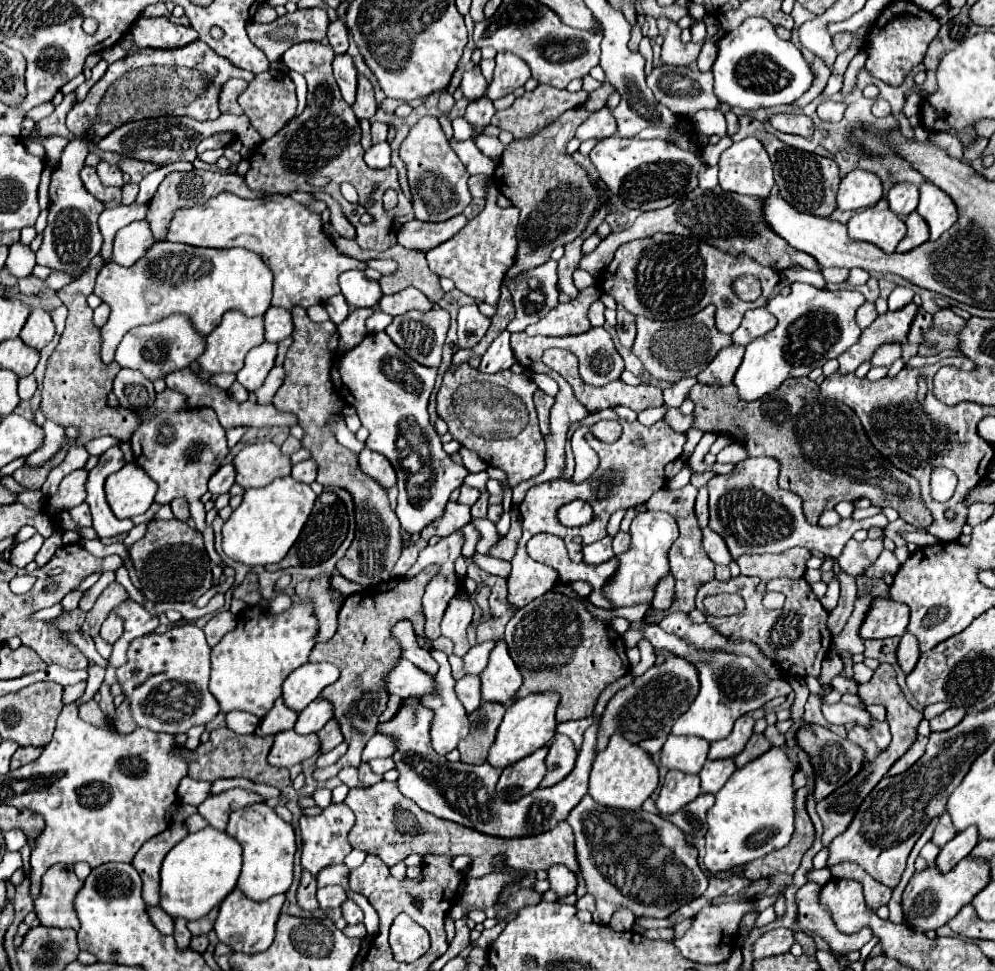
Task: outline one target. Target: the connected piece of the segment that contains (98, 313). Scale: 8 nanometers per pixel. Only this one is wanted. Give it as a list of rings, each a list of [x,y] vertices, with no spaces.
[[[101,303],[93,313],[93,323],[99,328],[101,328],[108,320],[110,314],[110,308],[107,304]]]

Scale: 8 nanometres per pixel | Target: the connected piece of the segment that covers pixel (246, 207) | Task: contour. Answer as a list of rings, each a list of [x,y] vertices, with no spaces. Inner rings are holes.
[[[219,193],[217,197],[211,197],[203,205],[189,207],[189,209],[179,209],[175,211],[167,237],[163,241],[177,241],[193,247],[245,247],[249,251],[255,251],[263,257],[265,263],[271,265],[271,271],[275,275],[273,281],[273,305],[293,309],[295,305],[301,307],[311,307],[317,303],[325,303],[329,297],[337,295],[337,279],[343,271],[349,269],[367,269],[367,263],[361,263],[357,259],[351,259],[347,255],[341,255],[333,241],[323,233],[323,223],[315,213],[305,209],[301,203],[293,201],[291,197],[285,195],[275,195],[267,199],[241,199],[231,193]]]

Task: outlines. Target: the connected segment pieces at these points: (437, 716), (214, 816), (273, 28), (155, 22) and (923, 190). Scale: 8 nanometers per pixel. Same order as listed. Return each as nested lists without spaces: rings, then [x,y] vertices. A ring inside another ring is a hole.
[[[431,649],[433,659],[439,663],[439,673],[437,673],[437,689],[441,697],[421,697],[419,703],[427,709],[433,711],[433,721],[431,721],[431,747],[439,755],[447,755],[449,751],[455,749],[455,745],[469,735],[469,719],[459,705],[459,699],[455,695],[455,679],[451,677],[451,665],[445,657],[443,651]]]
[[[229,789],[221,795],[211,795],[207,797],[197,809],[199,813],[209,821],[211,827],[215,829],[225,829],[229,821],[229,813],[235,809],[241,809],[251,803],[263,803],[265,799],[253,791],[247,789]]]
[[[297,9],[295,13],[289,13],[285,17],[275,19],[269,25],[255,23],[247,25],[249,39],[267,55],[269,61],[279,61],[283,53],[301,41],[321,41],[327,35],[329,17],[325,9]]]
[[[139,17],[133,27],[133,49],[177,49],[193,43],[197,33],[193,27],[179,27],[167,19]]]
[[[929,181],[919,185],[919,193],[921,197],[917,213],[927,221],[931,229],[931,239],[935,241],[945,229],[949,229],[957,221],[957,207],[945,191],[941,191]]]

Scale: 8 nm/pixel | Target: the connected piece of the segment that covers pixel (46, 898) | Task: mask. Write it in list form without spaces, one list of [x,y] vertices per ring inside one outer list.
[[[53,865],[43,875],[41,897],[35,901],[35,913],[47,927],[79,929],[79,919],[73,907],[75,895],[81,891],[83,881],[75,875],[73,865]]]

